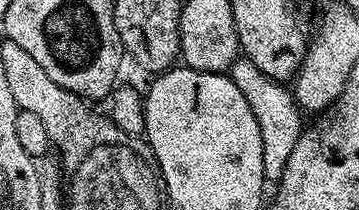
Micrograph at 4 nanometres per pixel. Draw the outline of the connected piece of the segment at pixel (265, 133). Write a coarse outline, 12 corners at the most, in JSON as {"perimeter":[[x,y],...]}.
{"perimeter":[[239,56],[230,79],[264,140],[264,176],[277,183],[302,135],[303,111],[283,83]]}

